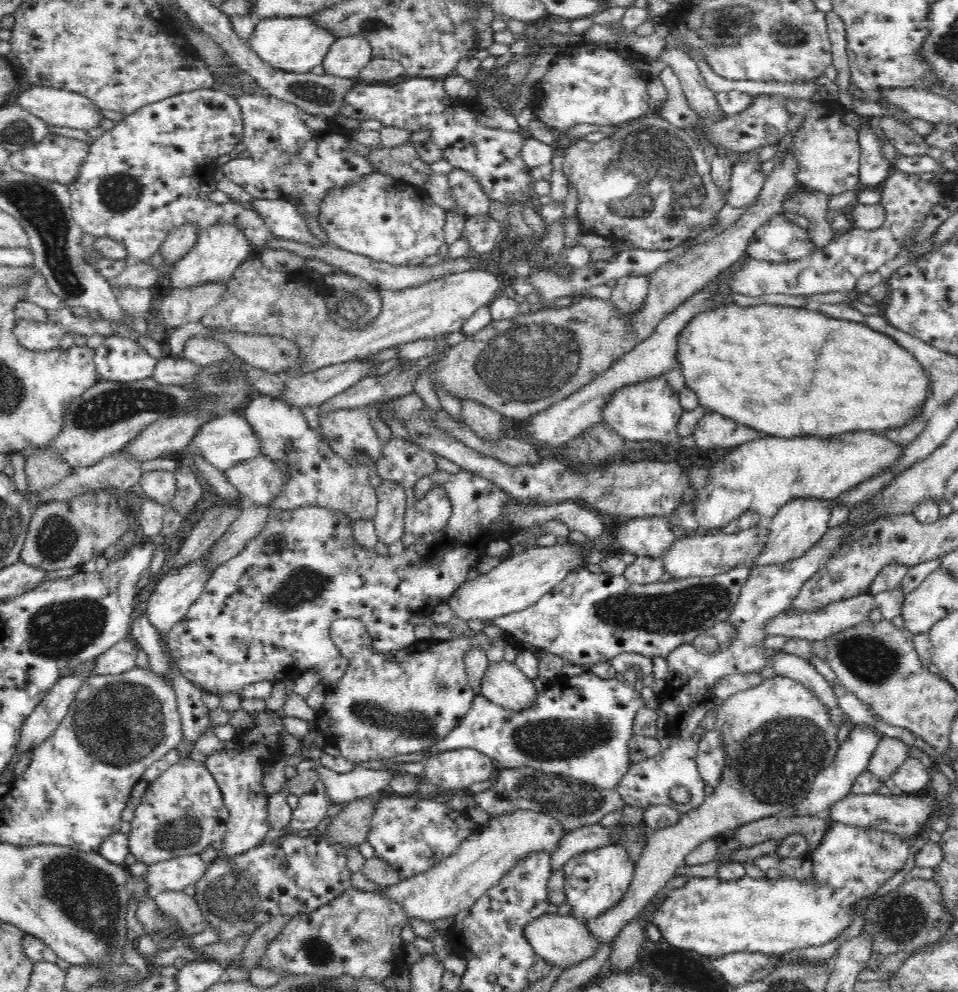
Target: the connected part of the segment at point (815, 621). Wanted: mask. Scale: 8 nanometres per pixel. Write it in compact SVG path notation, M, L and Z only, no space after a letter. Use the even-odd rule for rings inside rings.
M865 593L856 598L832 604L832 606L824 612L812 612L811 615L804 614L804 616L777 615L768 623L767 633L770 636L783 634L784 636L801 638L809 641L820 640L820 642L822 642L822 640L824 640L825 642L828 642L828 640L831 640L831 638L835 637L837 634L868 621L870 614L872 614L872 610L878 609L880 609L880 605L878 605L878 601L876 601L876 596L871 593Z

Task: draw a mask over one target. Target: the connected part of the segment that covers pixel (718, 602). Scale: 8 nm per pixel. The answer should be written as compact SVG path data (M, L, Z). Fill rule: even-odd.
M744 556L744 560L738 560L736 564L730 565L724 572L718 572L714 576L707 578L692 576L647 585L628 583L624 575L614 576L610 573L590 572L584 566L579 570L570 568L536 604L521 612L514 612L508 617L496 619L490 624L504 630L509 644L518 644L522 648L529 642L532 646L543 648L560 658L566 658L583 669L600 663L610 663L624 653L638 653L651 658L659 655L666 657L678 644L693 642L695 637L702 634L704 630L712 628L718 622L726 621L729 613L736 606L736 602L739 602L744 585L751 573L747 556Z

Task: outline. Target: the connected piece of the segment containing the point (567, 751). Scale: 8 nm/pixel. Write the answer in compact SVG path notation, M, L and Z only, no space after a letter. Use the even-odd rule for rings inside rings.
M586 670L573 677L561 675L539 692L538 707L523 714L505 711L484 695L476 697L464 720L437 750L430 751L474 748L490 756L499 769L530 767L614 788L631 765L627 745L634 733L634 714L641 705L639 692L614 677L602 679Z

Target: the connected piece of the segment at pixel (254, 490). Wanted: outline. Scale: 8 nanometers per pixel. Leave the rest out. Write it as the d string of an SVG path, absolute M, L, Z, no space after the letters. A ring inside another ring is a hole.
M260 455L228 468L223 477L244 500L254 505L268 505L282 484L277 468Z

